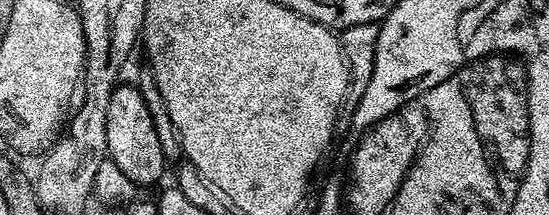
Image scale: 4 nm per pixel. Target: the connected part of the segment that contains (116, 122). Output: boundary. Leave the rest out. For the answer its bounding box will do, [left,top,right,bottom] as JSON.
[107,85,167,188]

